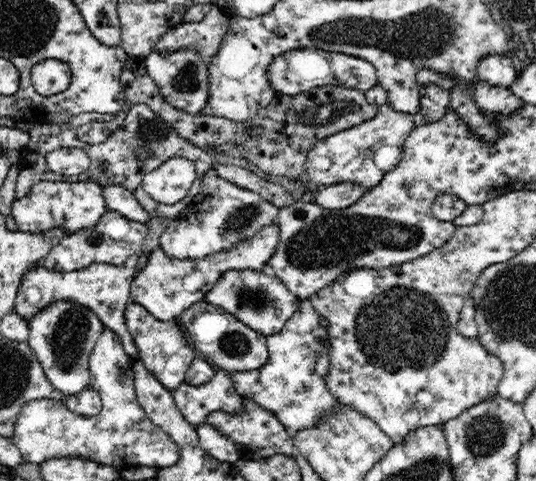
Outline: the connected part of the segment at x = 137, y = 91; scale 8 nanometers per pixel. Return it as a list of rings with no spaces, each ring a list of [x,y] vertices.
[[[130,56],[129,62],[127,62],[122,69],[120,82],[124,89],[127,105],[121,109],[121,111],[118,111],[114,119],[109,122],[102,120],[91,121],[77,127],[76,130],[79,140],[89,144],[105,142],[117,128],[123,125],[123,121],[125,121],[130,107],[136,104],[144,104],[149,106],[157,116],[163,119],[163,121],[166,121],[171,127],[175,128],[179,136],[187,139],[187,141],[191,142],[194,146],[213,151],[220,145],[223,145],[223,143],[234,143],[236,146],[244,145],[248,149],[245,159],[247,159],[249,165],[256,165],[264,174],[274,175],[277,181],[281,181],[287,185],[290,185],[295,179],[303,175],[307,153],[311,151],[315,143],[330,135],[337,134],[338,131],[358,126],[361,122],[373,119],[378,111],[378,106],[367,102],[364,91],[343,86],[323,86],[302,91],[299,95],[295,95],[295,97],[278,95],[274,104],[268,105],[263,110],[260,110],[257,115],[255,115],[253,119],[249,119],[247,123],[237,123],[230,119],[210,115],[188,114],[183,110],[171,106],[165,101],[165,98],[160,95],[159,88],[147,73],[146,66],[144,65],[144,58],[141,56]]]

